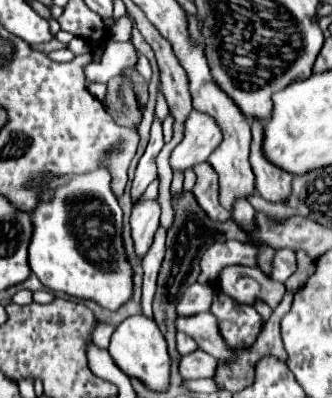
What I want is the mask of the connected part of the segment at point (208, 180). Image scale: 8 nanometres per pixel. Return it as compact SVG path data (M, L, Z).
M200 163L194 169L198 181L192 189L192 193L196 195L196 201L200 203L200 207L208 213L210 219L216 221L226 221L230 219L230 213L218 203L218 175L214 171L214 167L210 167L210 163Z

